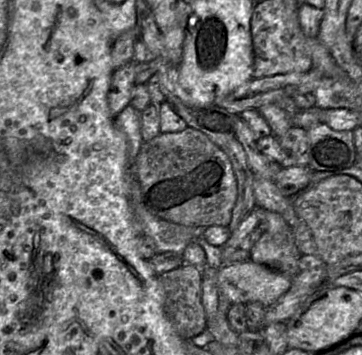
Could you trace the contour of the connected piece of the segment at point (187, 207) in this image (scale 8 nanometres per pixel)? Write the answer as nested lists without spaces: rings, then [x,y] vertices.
[[[187,127],[180,132],[160,133],[152,140],[144,141],[135,160],[131,161],[130,174],[134,175],[138,181],[142,202],[145,208],[153,215],[187,227],[229,226],[238,196],[237,180],[228,156],[201,131]]]

